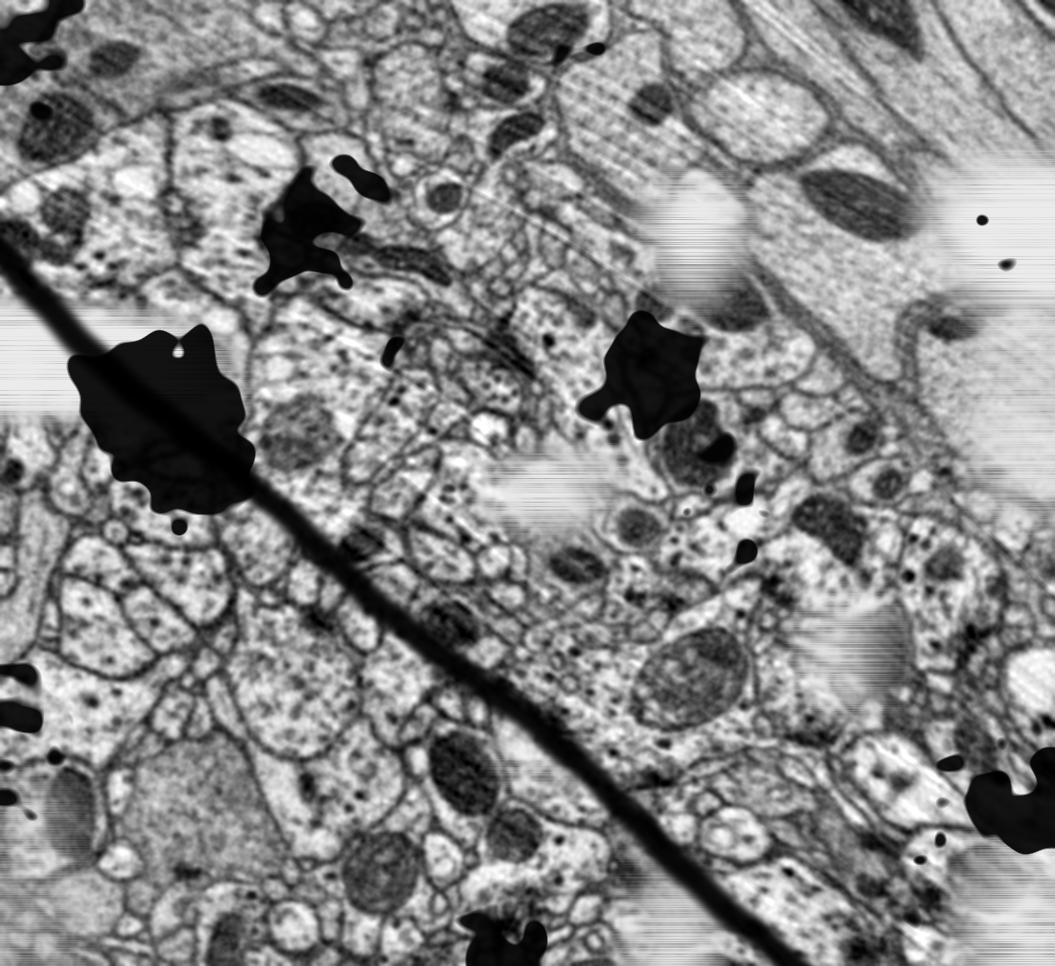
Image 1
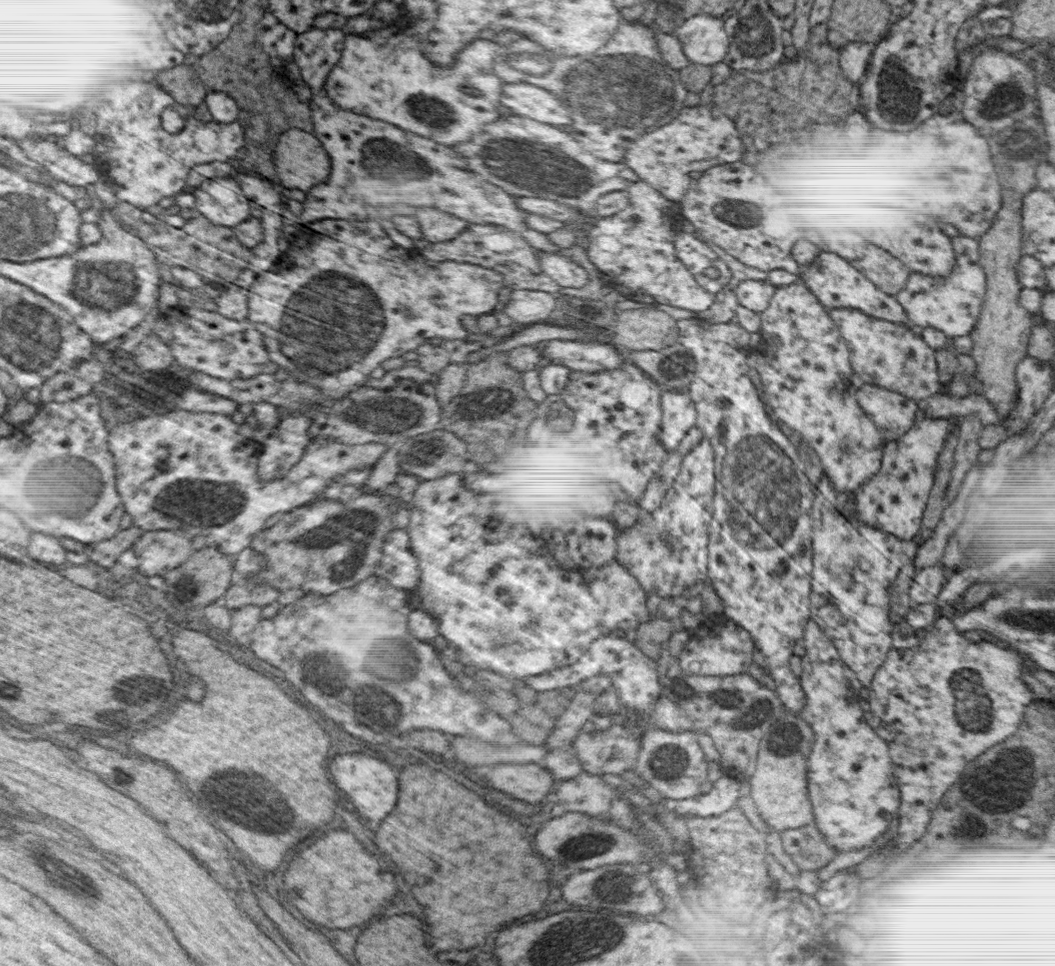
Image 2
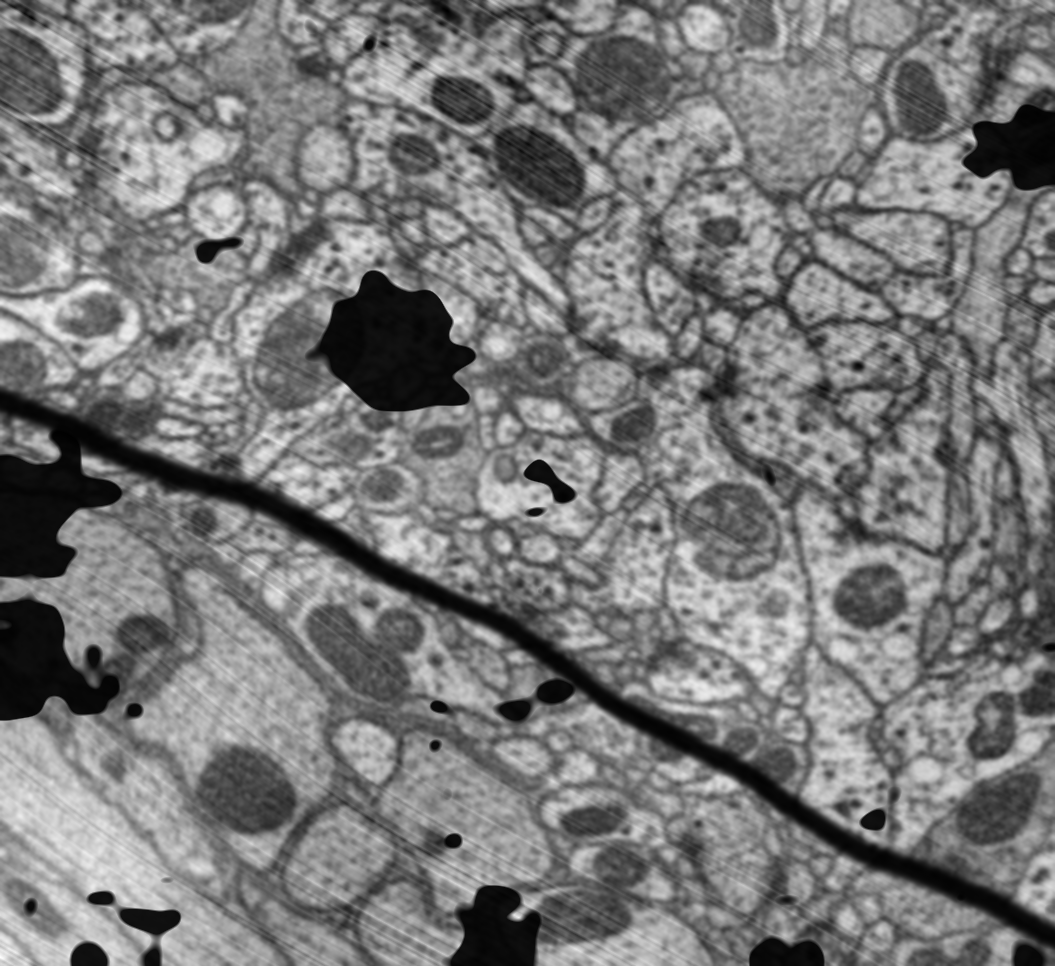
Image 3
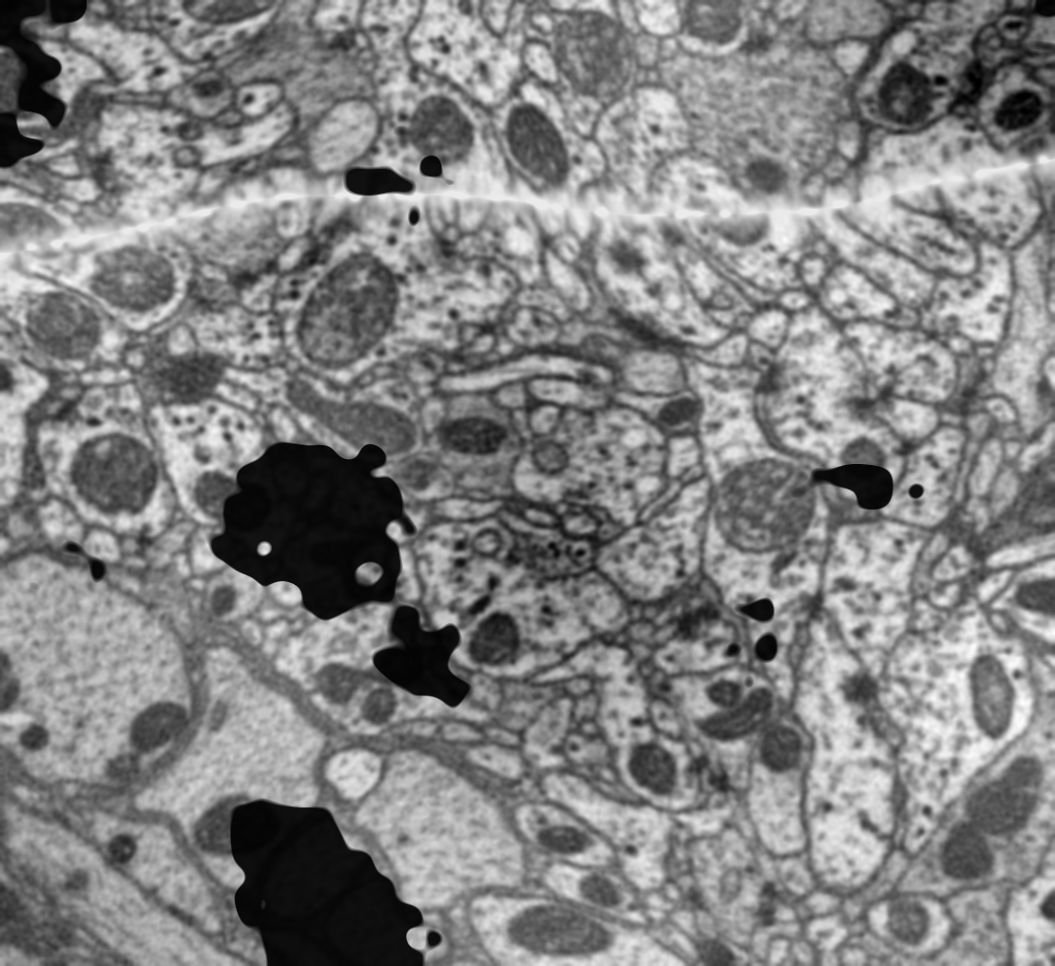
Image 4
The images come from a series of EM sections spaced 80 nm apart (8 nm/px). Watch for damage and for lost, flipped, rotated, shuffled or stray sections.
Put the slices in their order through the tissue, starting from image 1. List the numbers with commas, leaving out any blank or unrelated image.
1, 3, 2, 4

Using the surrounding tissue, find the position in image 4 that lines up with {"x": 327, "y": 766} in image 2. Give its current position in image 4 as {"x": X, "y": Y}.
{"x": 323, "y": 765}

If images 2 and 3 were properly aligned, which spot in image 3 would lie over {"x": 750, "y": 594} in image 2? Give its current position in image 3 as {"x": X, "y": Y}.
{"x": 727, "y": 622}

